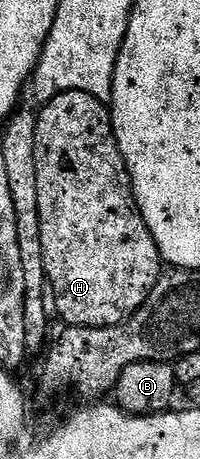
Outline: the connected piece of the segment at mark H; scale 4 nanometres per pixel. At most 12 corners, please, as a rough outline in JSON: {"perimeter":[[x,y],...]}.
{"perimeter":[[110,107],[35,128],[45,276],[65,326],[114,326],[163,259]]}

